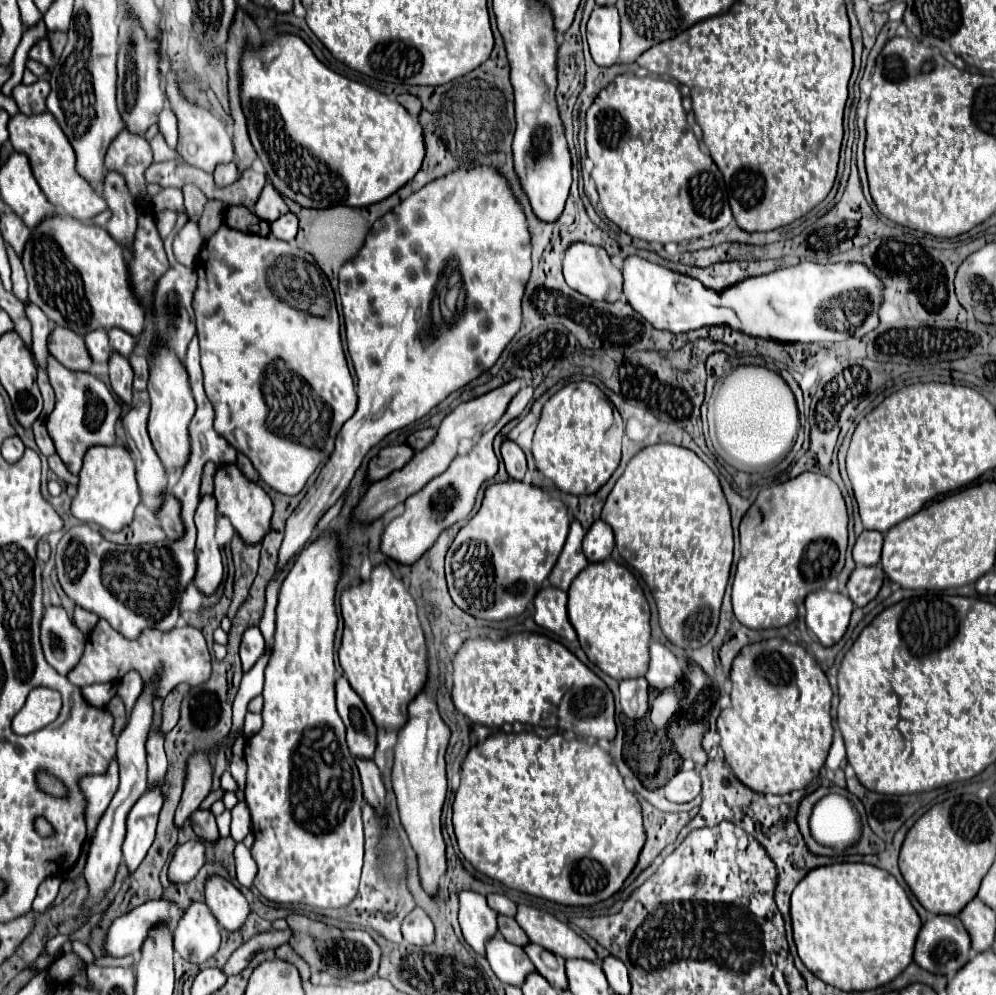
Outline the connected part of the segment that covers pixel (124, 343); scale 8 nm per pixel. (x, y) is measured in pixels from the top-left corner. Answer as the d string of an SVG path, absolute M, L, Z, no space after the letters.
M111 328L109 330L109 342L111 342L111 350L123 354L125 358L129 358L137 346L137 338L133 338L131 334L127 334L121 328Z

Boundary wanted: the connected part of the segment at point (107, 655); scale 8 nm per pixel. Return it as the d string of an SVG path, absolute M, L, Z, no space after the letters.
M99 620L89 636L89 644L93 650L85 650L77 668L73 668L73 672L67 676L69 682L79 688L97 682L119 682L121 676L125 676L129 670L137 670L143 676L143 682L151 680L155 672L161 672L161 688L157 690L157 696L165 698L181 682L199 686L211 678L212 664L207 642L202 632L191 626L175 627L169 632L147 628L137 640L127 640L117 630L113 630L107 620Z

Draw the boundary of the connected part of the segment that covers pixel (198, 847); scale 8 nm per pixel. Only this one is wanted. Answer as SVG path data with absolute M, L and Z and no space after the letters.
M189 840L183 846L179 846L169 864L169 872L167 872L169 882L171 884L191 882L205 864L203 854L205 854L205 844L201 840Z

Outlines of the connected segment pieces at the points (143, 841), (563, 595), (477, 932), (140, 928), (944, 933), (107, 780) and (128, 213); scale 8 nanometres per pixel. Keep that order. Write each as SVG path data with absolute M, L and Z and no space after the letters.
M159 788L147 790L137 800L137 804L127 816L127 836L123 842L123 860L129 872L135 872L139 868L139 864L147 856L149 846L153 844L157 816L159 816L163 802Z
M547 586L537 592L533 618L541 628L545 628L553 634L559 634L561 638L565 638L569 642L573 642L577 638L573 626L567 620L567 592L559 590L559 588Z
M477 892L459 894L459 924L465 942L479 954L485 956L485 944L499 932L497 912L487 906L485 896Z
M163 898L149 900L137 906L133 912L113 920L105 952L109 956L137 956L141 944L149 936L149 930L155 928L155 924L167 924L171 920L171 908L175 908L175 902Z
M929 916L929 920L923 924L923 930L917 936L913 962L927 972L953 978L957 970L969 960L969 956L971 956L969 934L965 932L961 920L957 916Z
M113 760L109 766L109 772L101 775L83 777L79 782L79 788L85 796L85 822L87 822L87 838L95 832L97 822L105 814L105 808L109 806L115 790L119 784L117 776L117 762Z
M107 172L105 180L101 182L101 196L105 198L111 218L107 222L107 232L119 242L129 246L137 228L137 208L135 198L125 188L125 180L117 176L117 172Z

